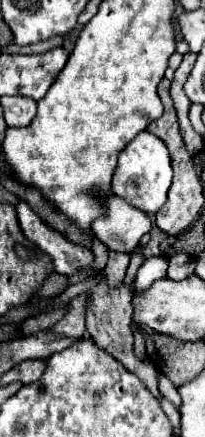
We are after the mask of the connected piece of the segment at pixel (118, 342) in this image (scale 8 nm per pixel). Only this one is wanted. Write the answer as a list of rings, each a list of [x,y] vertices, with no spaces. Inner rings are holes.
[[[105,279],[101,281],[99,287],[95,287],[93,291],[89,291],[89,309],[87,309],[87,335],[105,351],[109,351],[119,363],[123,363],[123,367],[131,373],[135,373],[145,385],[147,389],[161,399],[161,391],[159,391],[159,371],[137,359],[133,353],[133,331],[131,331],[131,315],[133,315],[133,307],[131,307],[131,299],[133,293],[129,289],[125,289],[123,285],[117,289],[109,289]]]

